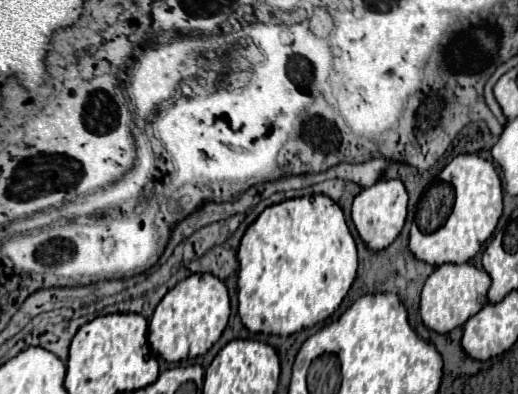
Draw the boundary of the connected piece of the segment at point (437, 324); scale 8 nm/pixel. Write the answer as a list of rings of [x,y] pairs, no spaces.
[[[442,264],[434,268],[434,272],[428,276],[422,288],[422,300],[420,300],[422,324],[438,334],[446,334],[456,326],[464,326],[466,320],[476,312],[480,312],[480,308],[488,302],[486,300],[488,288],[490,288],[490,276],[472,264]]]

